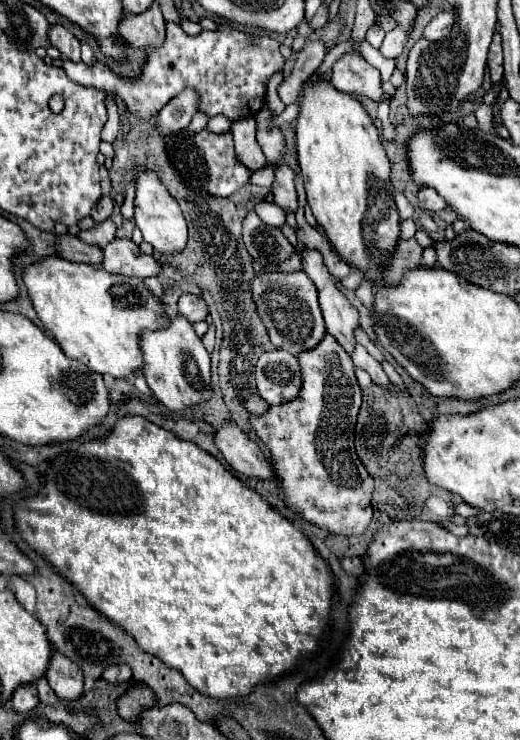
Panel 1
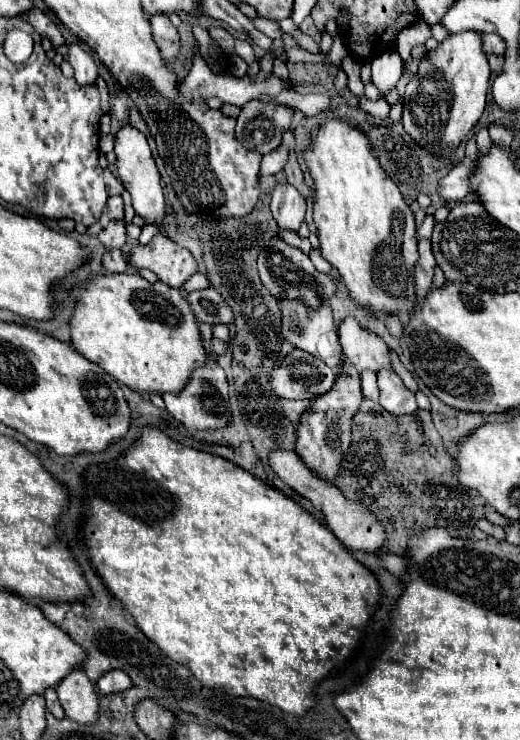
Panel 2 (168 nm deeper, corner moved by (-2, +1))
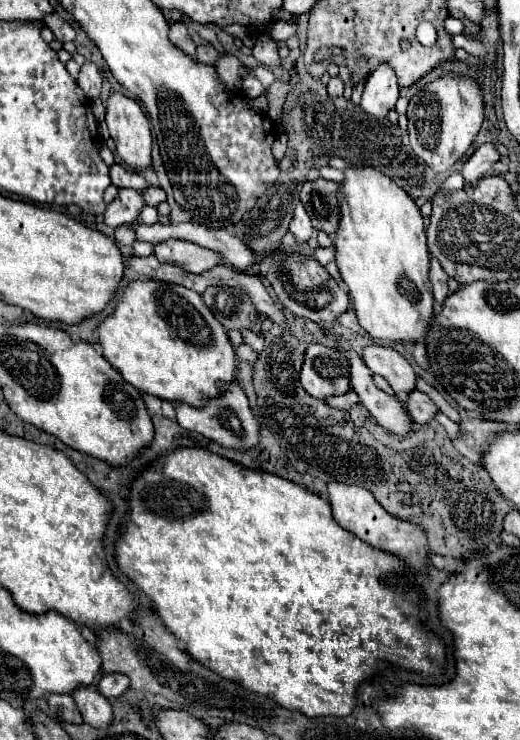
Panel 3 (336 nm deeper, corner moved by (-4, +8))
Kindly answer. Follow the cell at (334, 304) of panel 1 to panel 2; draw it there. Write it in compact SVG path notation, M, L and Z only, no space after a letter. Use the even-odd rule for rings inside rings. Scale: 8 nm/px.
M345 317L339 323L337 333L345 357L357 367L357 371L391 369L389 347L381 341L379 335L371 333L355 317Z

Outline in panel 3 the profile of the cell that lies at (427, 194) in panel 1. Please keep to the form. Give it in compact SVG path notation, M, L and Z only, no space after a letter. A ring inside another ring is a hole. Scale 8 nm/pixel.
M495 144L479 146L475 150L475 154L461 168L461 172L465 176L465 182L471 184L471 182L477 182L479 178L483 178L497 160L499 160L499 152L497 152Z

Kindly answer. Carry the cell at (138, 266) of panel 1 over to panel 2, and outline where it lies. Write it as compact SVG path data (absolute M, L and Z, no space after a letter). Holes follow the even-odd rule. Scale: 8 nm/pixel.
M155 235L149 245L133 247L127 255L127 263L137 271L153 271L169 287L181 287L193 273L197 273L193 255L165 235Z

